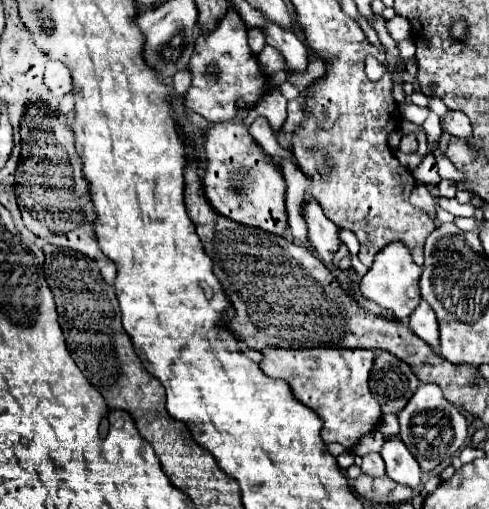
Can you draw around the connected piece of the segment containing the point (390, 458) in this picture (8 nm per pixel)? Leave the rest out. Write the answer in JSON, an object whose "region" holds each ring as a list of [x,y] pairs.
{"region":[[[390,437],[384,441],[380,455],[386,463],[386,475],[406,487],[416,489],[422,483],[422,469],[406,445],[398,437]]]}

